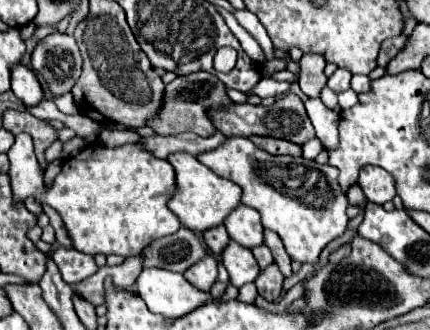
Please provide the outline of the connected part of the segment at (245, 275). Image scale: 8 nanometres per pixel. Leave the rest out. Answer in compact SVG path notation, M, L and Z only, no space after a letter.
M230 240L222 250L222 264L230 274L230 284L234 284L236 288L254 282L254 278L260 274L254 254L234 240Z

